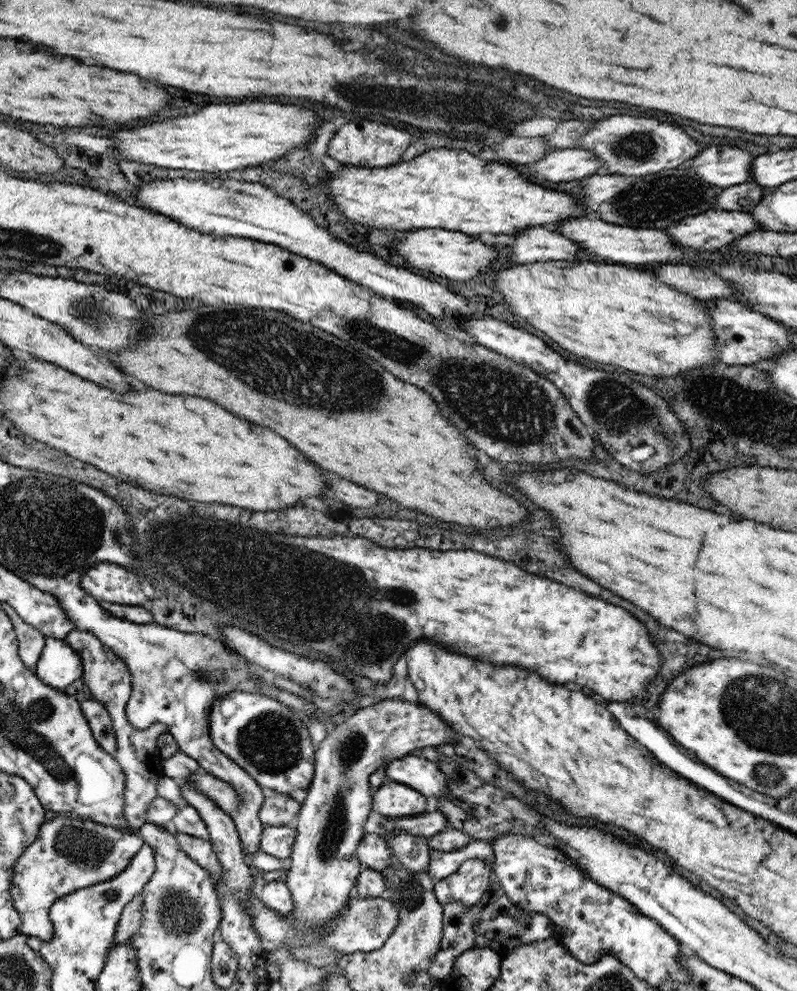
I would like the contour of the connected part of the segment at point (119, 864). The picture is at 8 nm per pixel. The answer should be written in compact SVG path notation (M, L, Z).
M75 817L46 820L36 840L24 850L14 867L11 893L21 917L21 933L51 942L54 926L49 916L53 905L71 892L120 875L144 846L145 840L140 834L122 828Z

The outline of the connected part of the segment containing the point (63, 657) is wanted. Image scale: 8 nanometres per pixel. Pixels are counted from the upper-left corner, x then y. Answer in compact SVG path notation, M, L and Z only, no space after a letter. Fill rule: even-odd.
M48 637L33 672L44 683L64 690L82 676L82 657L66 640Z

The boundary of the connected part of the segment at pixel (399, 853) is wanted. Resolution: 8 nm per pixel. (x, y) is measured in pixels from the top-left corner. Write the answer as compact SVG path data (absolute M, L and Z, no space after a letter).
M396 831L392 837L387 838L387 841L389 849L394 852L400 864L414 873L428 872L430 848L428 848L427 837Z

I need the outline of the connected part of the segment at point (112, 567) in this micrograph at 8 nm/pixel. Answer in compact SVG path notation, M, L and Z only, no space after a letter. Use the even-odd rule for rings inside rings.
M110 561L92 565L82 576L81 586L99 602L105 600L114 604L140 606L146 602L138 576Z

